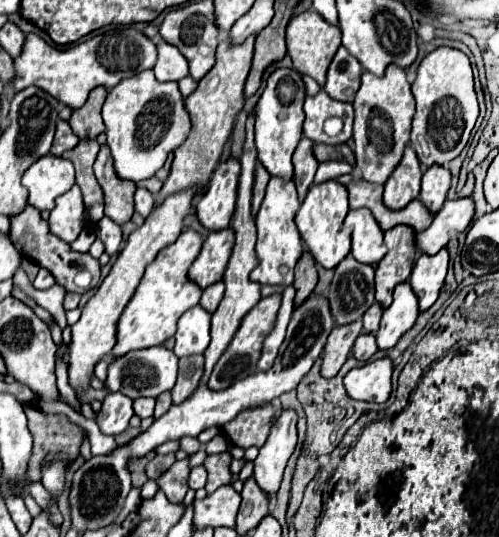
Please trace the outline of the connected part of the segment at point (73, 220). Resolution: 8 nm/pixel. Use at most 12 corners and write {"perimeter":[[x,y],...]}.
{"perimeter":[[75,185],[57,199],[47,223],[73,243],[85,227],[83,197]]}

